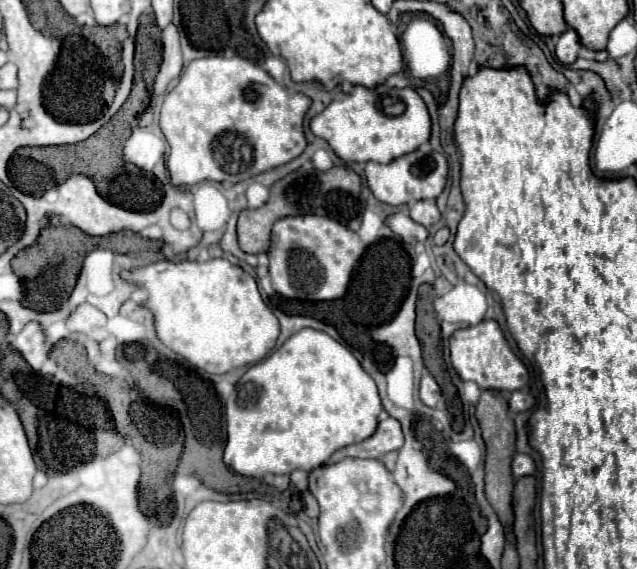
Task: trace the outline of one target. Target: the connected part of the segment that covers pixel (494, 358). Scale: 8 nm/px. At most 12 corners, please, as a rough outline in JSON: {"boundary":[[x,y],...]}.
{"boundary":[[496,320],[456,330],[450,358],[482,390],[530,380]]}

